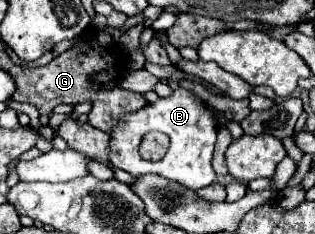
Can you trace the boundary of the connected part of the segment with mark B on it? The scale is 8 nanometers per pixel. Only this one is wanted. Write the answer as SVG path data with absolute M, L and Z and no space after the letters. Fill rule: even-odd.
M187 88L173 90L171 96L159 98L153 104L145 104L135 112L127 112L119 118L119 122L111 128L111 142L109 142L109 164L113 168L121 168L133 176L139 174L161 174L165 178L177 180L179 184L199 190L207 184L215 182L215 170L211 168L211 156L217 142L217 118L215 114L201 104L201 100ZM147 132L165 132L171 138L169 154L165 154L159 162L147 162L139 156L141 138Z

